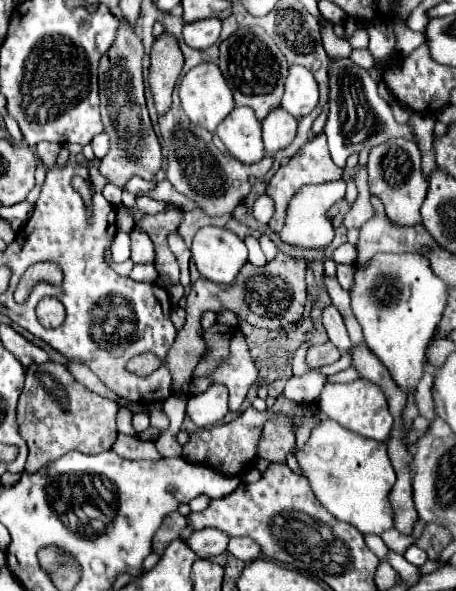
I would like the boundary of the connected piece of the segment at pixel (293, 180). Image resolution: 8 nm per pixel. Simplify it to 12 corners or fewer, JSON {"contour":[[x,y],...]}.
{"contour":[[324,132],[278,168],[266,186],[268,222],[280,232],[284,210],[304,184],[340,180]]}

